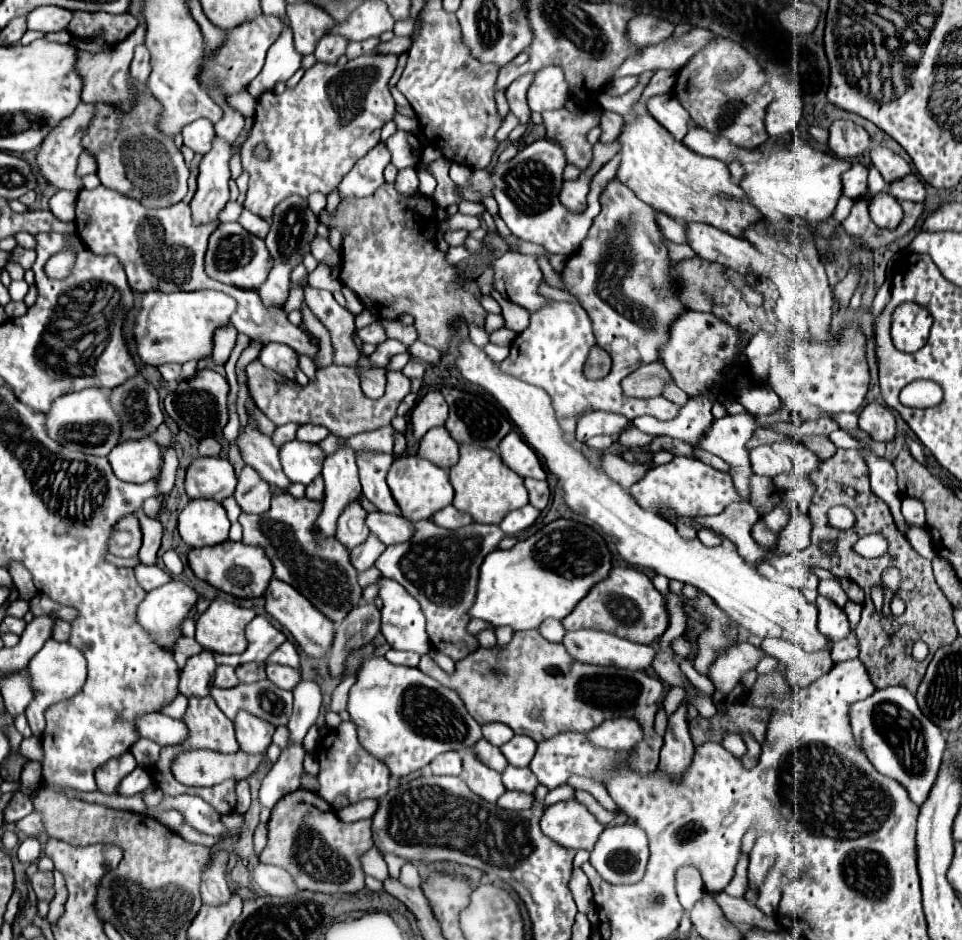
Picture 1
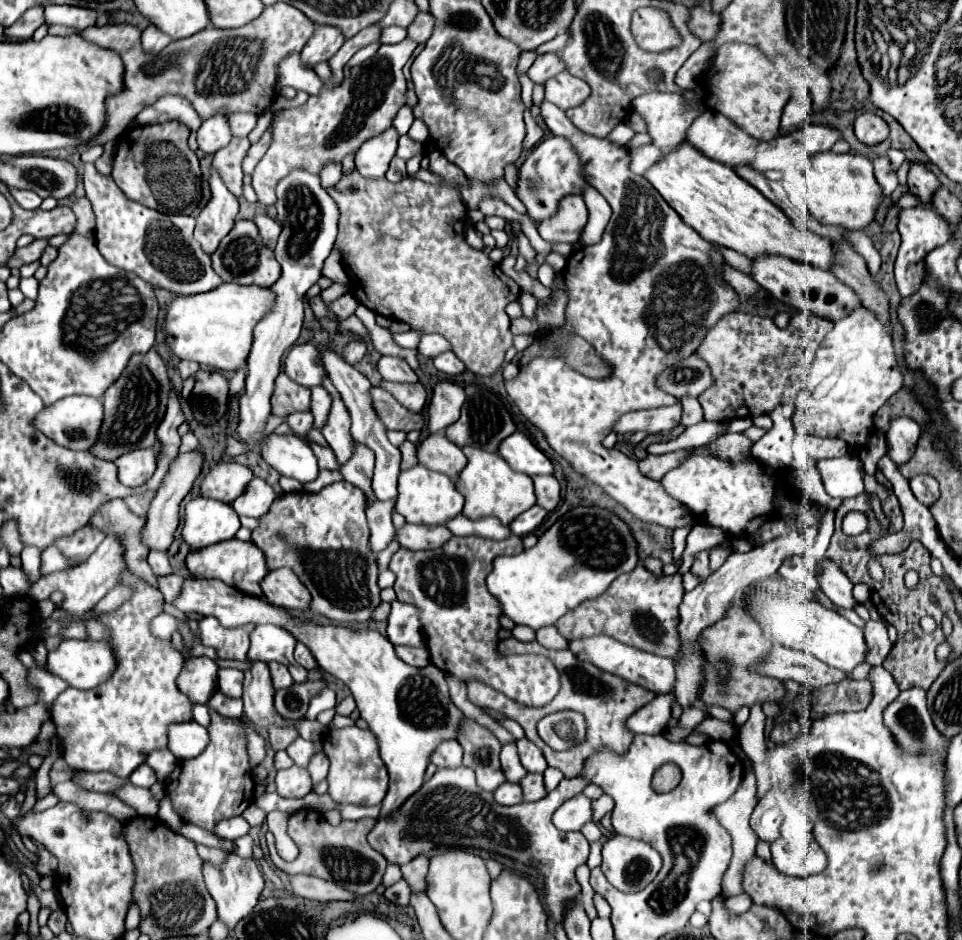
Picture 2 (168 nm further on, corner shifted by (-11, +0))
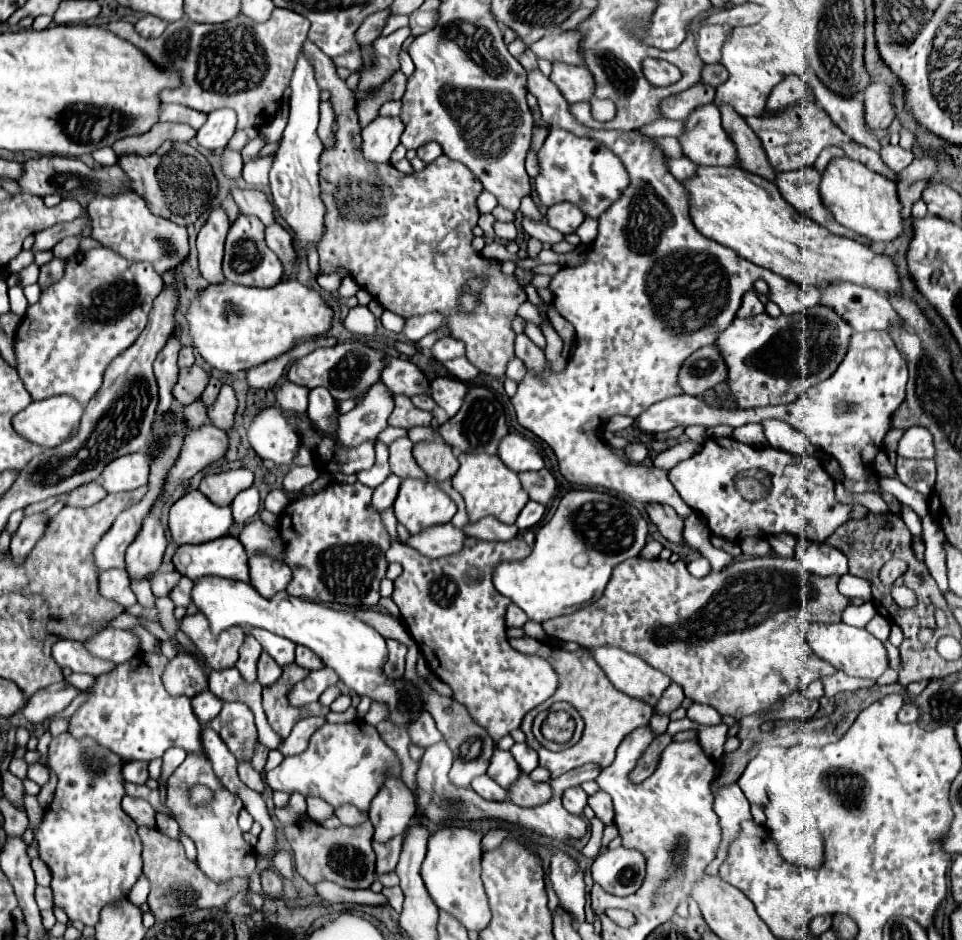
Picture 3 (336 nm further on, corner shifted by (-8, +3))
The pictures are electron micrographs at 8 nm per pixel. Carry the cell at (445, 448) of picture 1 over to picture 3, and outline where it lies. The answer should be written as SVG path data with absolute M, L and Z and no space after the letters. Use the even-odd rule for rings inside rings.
M417 442L413 446L413 456L419 464L419 468L427 474L431 480L449 480L459 468L459 462L449 446L445 442Z

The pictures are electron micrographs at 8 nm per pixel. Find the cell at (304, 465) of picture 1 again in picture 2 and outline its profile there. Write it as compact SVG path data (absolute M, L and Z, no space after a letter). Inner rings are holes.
M268 435L264 441L264 461L280 475L310 483L318 477L318 459L310 445L296 435Z

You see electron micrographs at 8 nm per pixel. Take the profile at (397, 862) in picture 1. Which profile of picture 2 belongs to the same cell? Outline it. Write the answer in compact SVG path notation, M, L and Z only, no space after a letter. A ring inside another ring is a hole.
M424 855L414 857L408 865L400 865L400 869L402 869L402 875L408 881L412 891L424 889L424 885L426 885L424 879L426 879L426 873L428 873L428 859Z

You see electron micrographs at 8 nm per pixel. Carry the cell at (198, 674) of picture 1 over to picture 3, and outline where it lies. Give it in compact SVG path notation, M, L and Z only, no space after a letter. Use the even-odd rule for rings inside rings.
M177 654L163 670L163 682L165 690L173 696L189 696L203 692L207 688L207 678L197 666L195 658L189 654Z

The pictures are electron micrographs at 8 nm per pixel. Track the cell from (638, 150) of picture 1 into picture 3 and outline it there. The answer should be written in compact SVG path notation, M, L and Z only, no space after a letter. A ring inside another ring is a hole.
M699 166L697 174L689 180L683 180L683 186L691 196L691 220L697 230L711 240L735 250L741 258L767 268L787 280L799 282L803 286L825 286L829 282L853 282L859 286L869 286L877 292L895 294L901 292L901 280L891 256L875 252L873 246L861 244L847 236L831 234L827 228L819 226L811 218L803 216L793 204L789 204L777 190L777 186L757 174L737 168L719 168L719 166Z

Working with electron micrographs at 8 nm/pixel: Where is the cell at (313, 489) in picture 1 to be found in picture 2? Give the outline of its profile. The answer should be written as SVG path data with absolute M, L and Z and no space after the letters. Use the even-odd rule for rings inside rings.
M320 471L320 475L318 475L312 483L306 483L306 485L304 485L304 491L306 491L306 493L318 493L318 491L324 489L326 485L336 483L336 481L340 481L340 479L342 479L342 475L340 475L338 471Z

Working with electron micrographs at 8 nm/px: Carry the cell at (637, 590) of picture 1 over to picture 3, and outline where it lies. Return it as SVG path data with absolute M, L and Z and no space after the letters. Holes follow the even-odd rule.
M771 554L737 560L733 566L727 566L717 574L711 572L705 578L691 576L683 560L671 564L659 558L647 560L637 556L621 562L613 570L605 594L597 602L573 614L547 620L543 622L543 628L549 636L563 642L577 642L583 648L609 644L633 652L649 666L667 674L673 682L681 684L685 696L693 702L709 704L719 714L741 720L743 716L765 712L791 692L805 692L813 680L837 672L835 666L817 658L809 642L805 642L805 626L809 626L809 622L841 622L843 610L851 606L851 598L843 596L837 590L837 584L837 574L831 578L817 578L815 574L809 574L797 558Z

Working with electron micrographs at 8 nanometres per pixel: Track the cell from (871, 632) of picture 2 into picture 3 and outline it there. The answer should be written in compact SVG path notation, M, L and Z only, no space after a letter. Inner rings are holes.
M885 641L883 644L885 644L885 648L887 650L890 667L899 671L901 668L901 661L898 648L892 645L889 641Z

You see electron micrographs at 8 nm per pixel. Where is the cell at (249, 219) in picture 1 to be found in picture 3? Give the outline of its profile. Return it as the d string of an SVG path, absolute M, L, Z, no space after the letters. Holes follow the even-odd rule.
M271 224L265 230L265 240L267 240L267 246L277 254L277 258L285 266L285 278L293 278L289 274L291 264L293 264L293 238L291 238L291 234L283 226Z

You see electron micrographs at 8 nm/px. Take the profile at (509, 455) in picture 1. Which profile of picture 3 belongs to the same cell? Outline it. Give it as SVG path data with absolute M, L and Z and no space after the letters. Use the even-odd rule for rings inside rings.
M507 434L499 442L499 458L513 472L543 468L543 458L541 458L539 450L527 438L523 438L519 434Z

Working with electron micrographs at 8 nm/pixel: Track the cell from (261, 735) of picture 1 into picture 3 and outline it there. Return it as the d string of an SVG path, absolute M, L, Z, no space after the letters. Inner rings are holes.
M247 634L245 642L239 650L239 660L235 664L235 668L241 672L241 676L247 682L257 680L257 660L259 660L259 656L261 656L261 644L251 634Z

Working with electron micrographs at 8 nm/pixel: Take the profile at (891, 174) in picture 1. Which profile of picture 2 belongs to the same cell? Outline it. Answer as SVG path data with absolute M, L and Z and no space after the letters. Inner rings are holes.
M910 163L910 169L908 169L908 189L910 189L910 193L920 197L924 203L930 203L930 197L938 187L940 187L940 181L936 179L936 175L932 171L928 171L920 163Z

